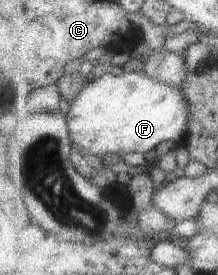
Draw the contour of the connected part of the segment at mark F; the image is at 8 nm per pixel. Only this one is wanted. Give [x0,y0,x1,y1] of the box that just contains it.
[67,71,193,158]

